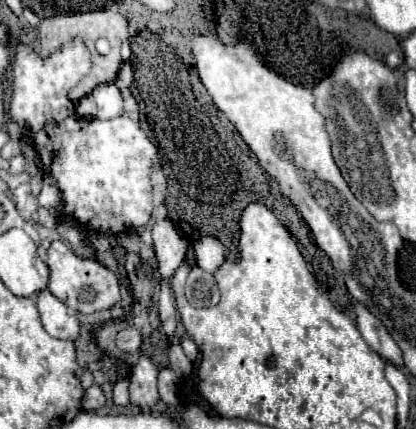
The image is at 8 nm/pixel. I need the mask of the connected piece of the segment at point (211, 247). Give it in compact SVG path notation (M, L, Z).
M202 237L194 245L196 263L208 273L216 273L216 269L224 263L224 247L216 237Z

